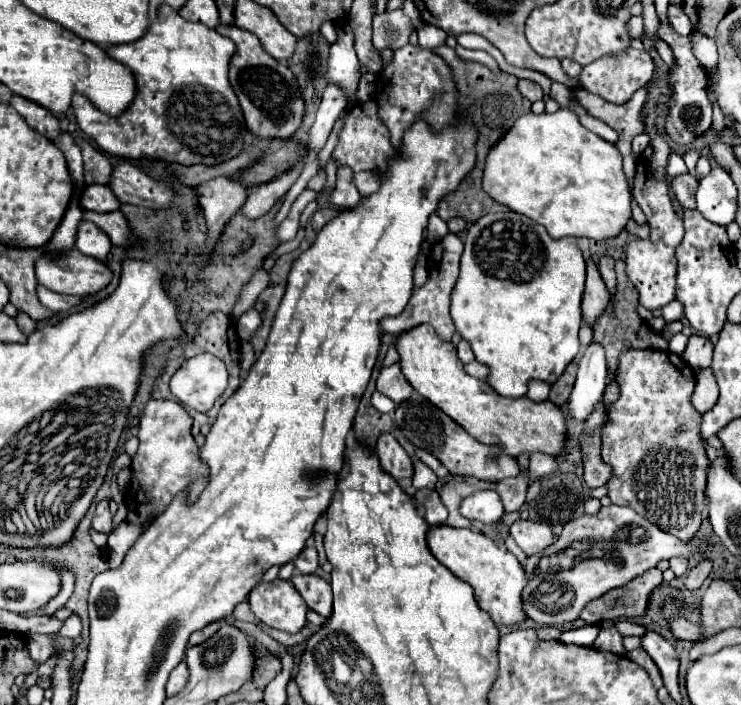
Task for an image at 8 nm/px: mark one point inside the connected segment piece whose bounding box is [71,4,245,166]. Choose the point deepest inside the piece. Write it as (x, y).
(185, 111)

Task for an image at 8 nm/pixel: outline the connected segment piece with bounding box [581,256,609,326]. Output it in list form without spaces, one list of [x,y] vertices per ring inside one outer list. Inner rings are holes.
[[[587,256],[587,282],[585,282],[585,294],[583,294],[583,318],[593,326],[595,318],[603,312],[605,304],[609,302],[609,290],[599,274],[597,264],[591,256]]]

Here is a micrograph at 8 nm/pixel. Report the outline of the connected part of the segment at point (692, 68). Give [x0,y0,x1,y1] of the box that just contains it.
[659,24,713,144]

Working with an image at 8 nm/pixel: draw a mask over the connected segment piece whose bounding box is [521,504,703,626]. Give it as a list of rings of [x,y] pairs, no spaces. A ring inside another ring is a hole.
[[[601,506],[593,516],[585,514],[567,522],[555,544],[525,560],[523,568],[529,574],[529,584],[521,594],[523,612],[539,626],[573,622],[587,602],[657,566],[659,560],[669,560],[671,556],[691,558],[695,552],[703,552],[703,548],[659,530],[629,506]]]

